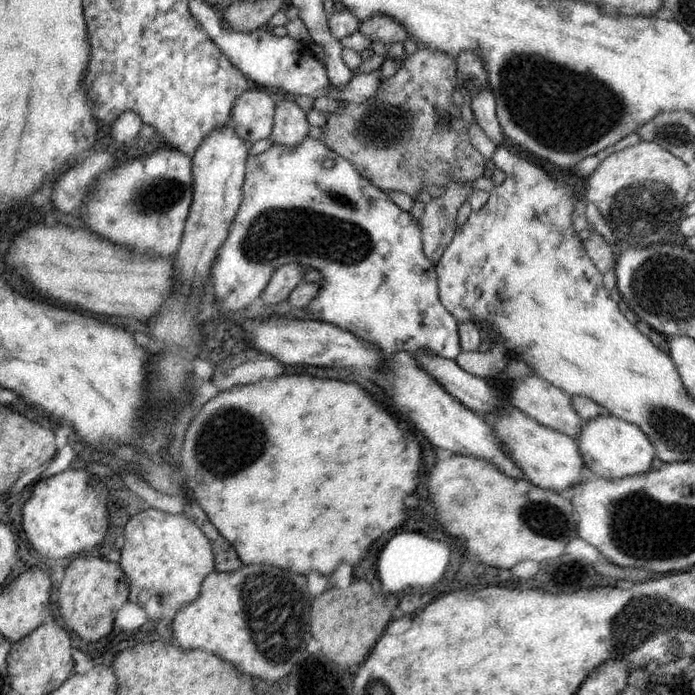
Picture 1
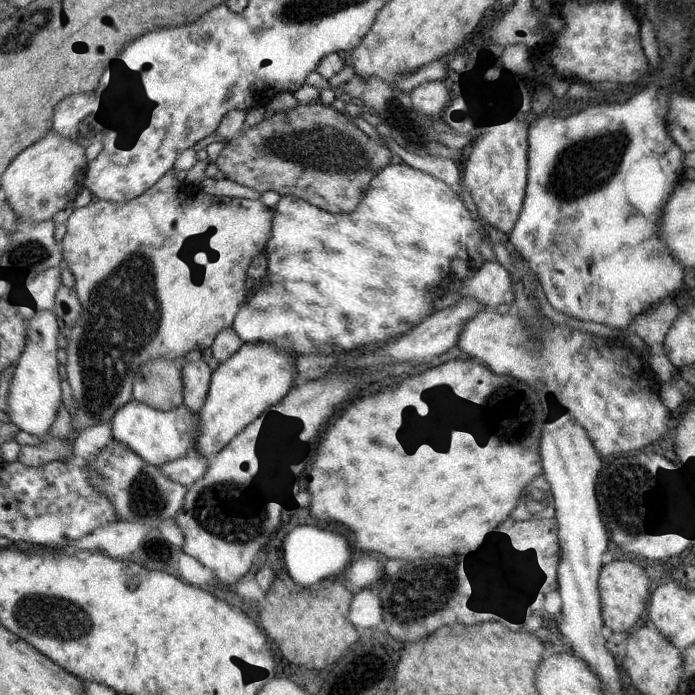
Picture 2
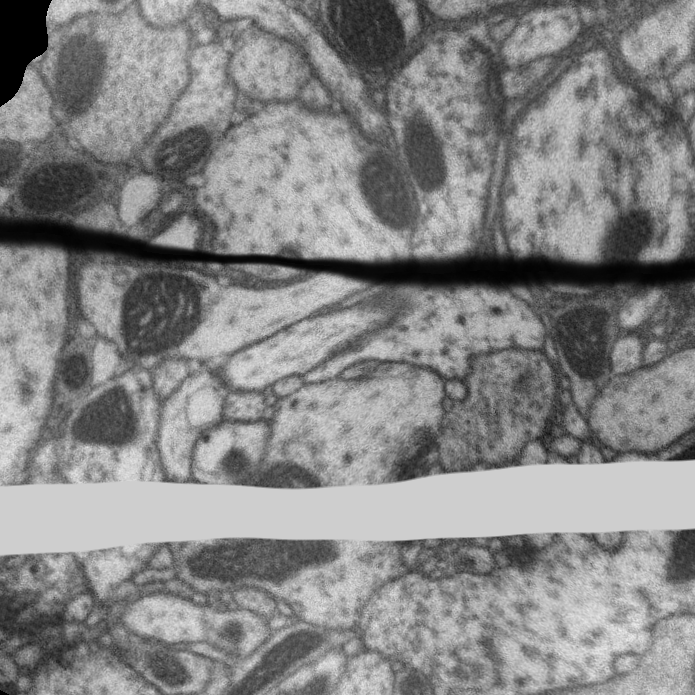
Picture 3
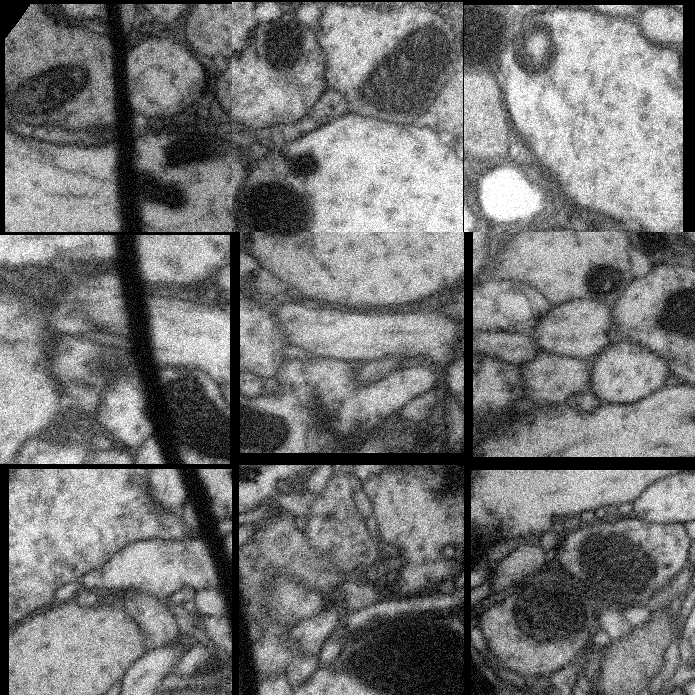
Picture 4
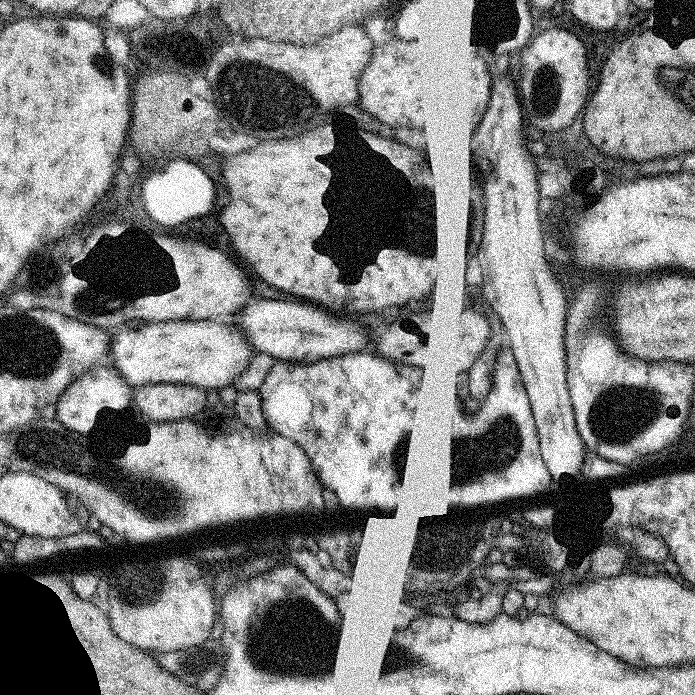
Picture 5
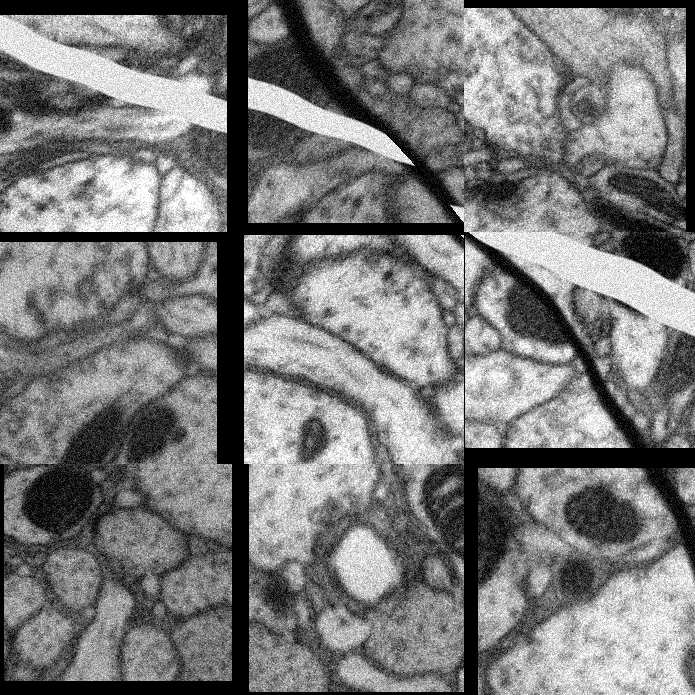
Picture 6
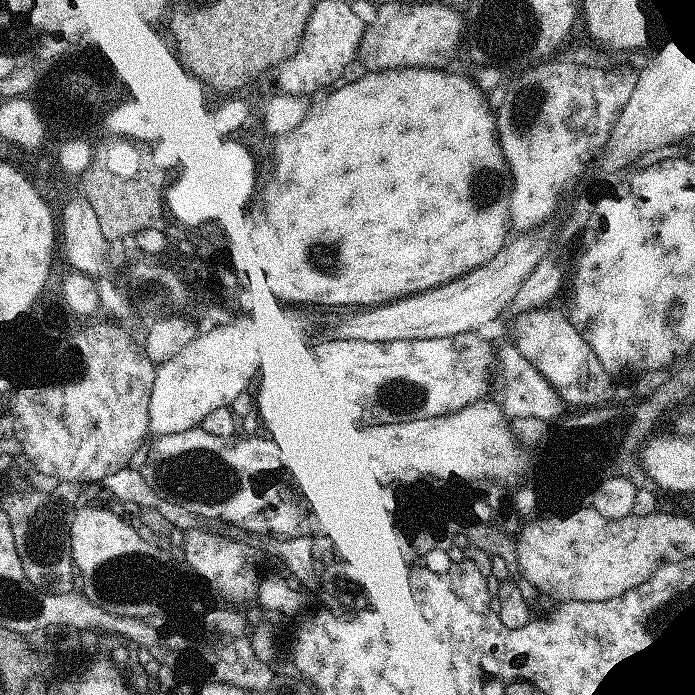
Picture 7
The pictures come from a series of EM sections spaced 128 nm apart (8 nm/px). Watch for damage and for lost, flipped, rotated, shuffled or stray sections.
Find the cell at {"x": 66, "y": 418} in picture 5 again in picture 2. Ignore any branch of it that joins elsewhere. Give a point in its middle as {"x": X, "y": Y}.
{"x": 152, "y": 437}

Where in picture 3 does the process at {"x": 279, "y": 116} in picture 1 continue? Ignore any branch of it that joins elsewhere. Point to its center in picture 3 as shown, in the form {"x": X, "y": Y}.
{"x": 626, "y": 356}

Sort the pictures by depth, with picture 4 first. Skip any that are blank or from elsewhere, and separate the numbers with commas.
4, 1, 5, 2, 3, 6, 7

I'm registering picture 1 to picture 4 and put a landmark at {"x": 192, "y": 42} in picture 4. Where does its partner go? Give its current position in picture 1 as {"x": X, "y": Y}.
{"x": 81, "y": 562}

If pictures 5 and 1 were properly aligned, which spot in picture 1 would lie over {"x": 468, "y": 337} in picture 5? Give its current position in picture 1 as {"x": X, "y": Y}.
{"x": 250, "y": 330}

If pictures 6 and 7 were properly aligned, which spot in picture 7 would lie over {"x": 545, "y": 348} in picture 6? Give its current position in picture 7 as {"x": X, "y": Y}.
{"x": 169, "y": 452}

